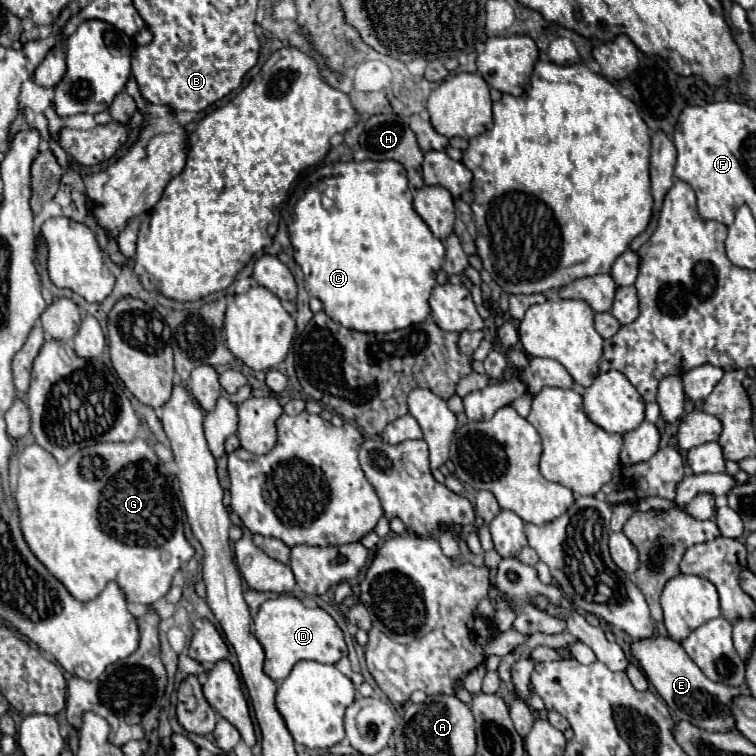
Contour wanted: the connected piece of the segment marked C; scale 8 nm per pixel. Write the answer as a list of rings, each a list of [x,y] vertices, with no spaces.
[[[350,160],[350,162],[340,162],[340,174],[338,176],[323,178],[310,185],[306,194],[296,202],[294,220],[292,220],[292,226],[288,226],[290,240],[294,246],[294,260],[302,266],[302,272],[306,278],[306,288],[308,288],[310,296],[318,298],[324,306],[324,312],[334,322],[340,322],[344,328],[366,333],[392,332],[392,330],[408,328],[412,324],[420,324],[430,314],[428,298],[432,294],[432,288],[436,286],[436,274],[444,262],[444,244],[430,232],[428,224],[416,214],[416,210],[412,208],[412,194],[404,194],[406,190],[408,190],[408,178],[406,178],[406,170],[400,162],[396,162],[396,160],[384,160],[384,162],[374,162],[374,160],[354,162],[354,160]]]

